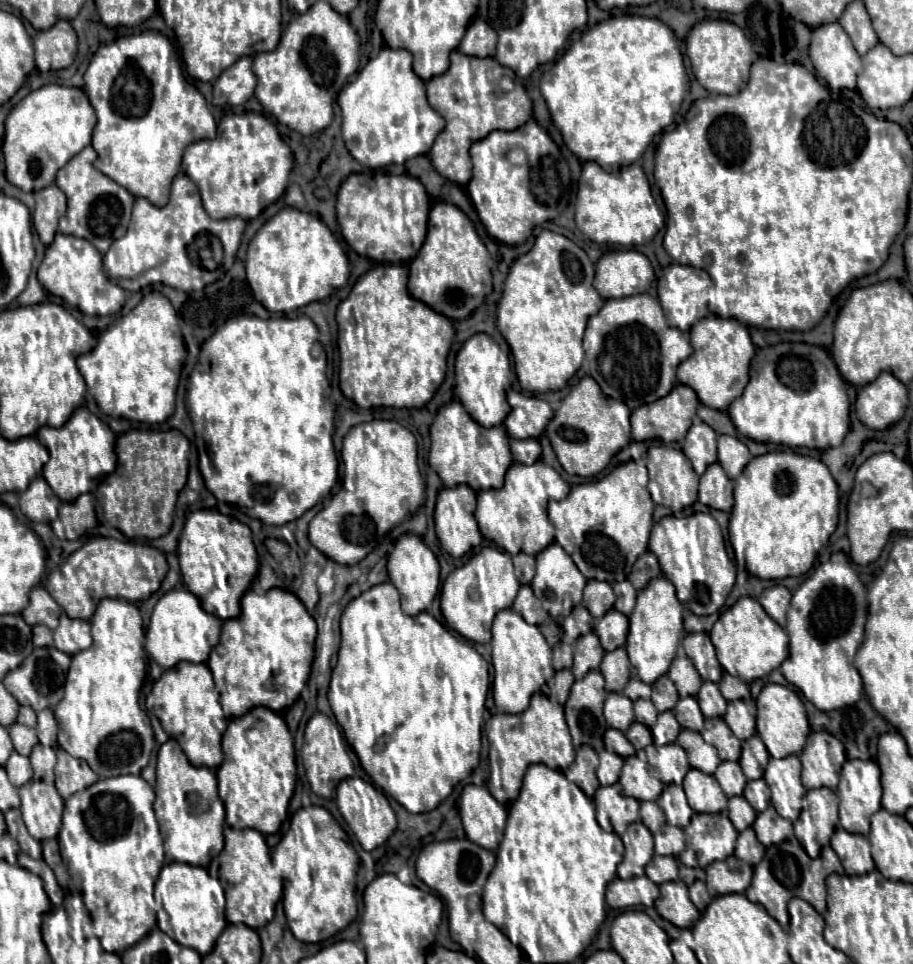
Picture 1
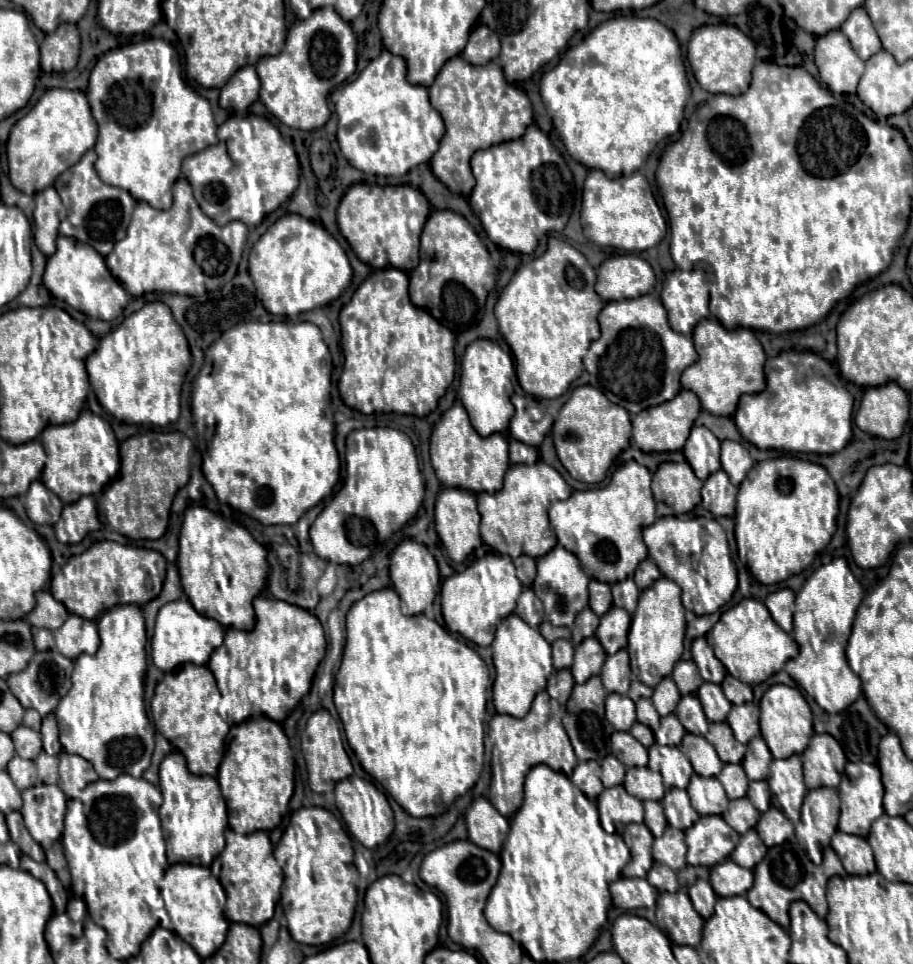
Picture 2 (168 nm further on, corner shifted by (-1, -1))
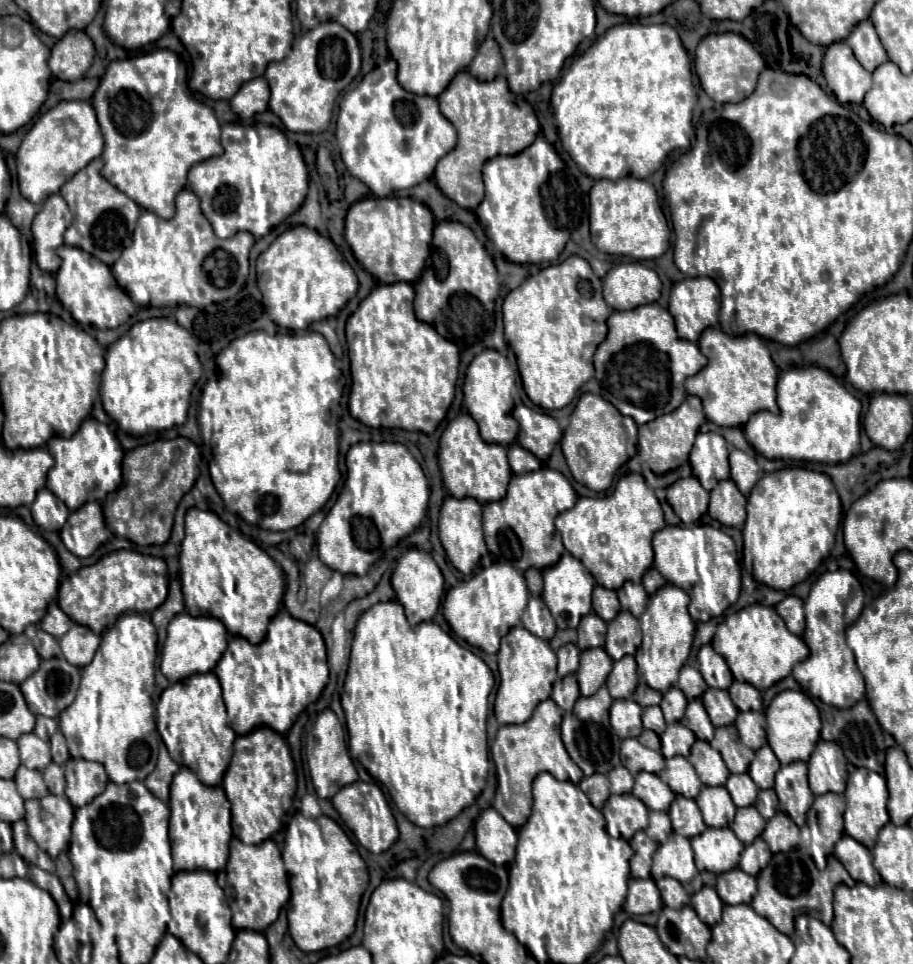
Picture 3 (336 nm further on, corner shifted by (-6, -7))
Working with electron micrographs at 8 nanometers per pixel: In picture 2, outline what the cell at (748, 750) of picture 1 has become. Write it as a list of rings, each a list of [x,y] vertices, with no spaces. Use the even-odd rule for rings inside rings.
[[[755,737],[755,739],[751,739],[751,743],[747,743],[747,753],[745,753],[741,765],[747,773],[747,777],[753,781],[753,779],[767,779],[771,761],[773,761],[773,755],[771,755],[767,743],[761,737]]]

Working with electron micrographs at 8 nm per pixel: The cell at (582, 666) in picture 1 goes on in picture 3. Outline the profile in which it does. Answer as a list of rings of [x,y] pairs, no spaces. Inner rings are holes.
[[[586,649],[580,655],[580,669],[576,673],[578,677],[578,685],[580,685],[580,693],[584,697],[596,693],[596,689],[600,685],[604,685],[608,673],[612,671],[612,659],[608,657],[608,653],[604,653],[604,649]]]

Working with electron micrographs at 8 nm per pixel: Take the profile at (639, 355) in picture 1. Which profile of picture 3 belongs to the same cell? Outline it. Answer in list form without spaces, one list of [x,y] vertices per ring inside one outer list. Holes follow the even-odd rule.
[[[652,303],[634,311],[614,311],[608,329],[608,337],[594,355],[594,375],[608,395],[604,399],[622,415],[632,417],[636,425],[644,425],[682,405],[686,399],[684,381],[696,375],[708,359],[696,343],[678,337],[674,317],[658,303]]]

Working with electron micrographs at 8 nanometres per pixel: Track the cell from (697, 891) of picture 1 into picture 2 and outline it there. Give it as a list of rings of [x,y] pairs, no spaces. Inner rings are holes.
[[[697,879],[697,883],[689,889],[689,897],[691,897],[691,901],[693,901],[695,911],[697,911],[703,919],[707,919],[707,915],[711,915],[711,907],[713,907],[715,901],[717,901],[717,895],[715,895],[715,891],[711,889],[709,881]]]

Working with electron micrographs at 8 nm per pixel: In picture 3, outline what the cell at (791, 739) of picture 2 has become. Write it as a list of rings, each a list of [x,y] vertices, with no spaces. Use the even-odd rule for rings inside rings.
[[[782,691],[778,693],[766,709],[768,719],[768,745],[772,747],[774,755],[780,759],[782,765],[792,761],[808,761],[814,751],[814,745],[820,739],[820,713],[812,699],[802,691]]]

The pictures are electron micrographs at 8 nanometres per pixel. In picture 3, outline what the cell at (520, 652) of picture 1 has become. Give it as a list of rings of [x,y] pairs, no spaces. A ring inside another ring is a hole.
[[[516,627],[500,643],[498,671],[500,671],[500,687],[496,691],[494,701],[496,721],[500,725],[524,723],[532,715],[534,707],[540,701],[546,701],[552,693],[552,683],[556,679],[556,653],[550,649],[548,641],[532,635],[524,627]]]

